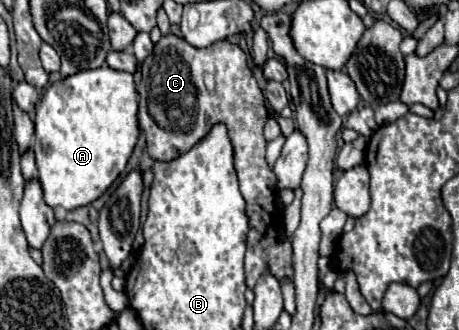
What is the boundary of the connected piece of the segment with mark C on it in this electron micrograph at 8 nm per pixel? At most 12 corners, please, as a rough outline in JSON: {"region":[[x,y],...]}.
{"region":[[162,36],[140,128],[174,160],[226,124],[246,200],[246,286],[292,280],[268,106],[246,54]]}

